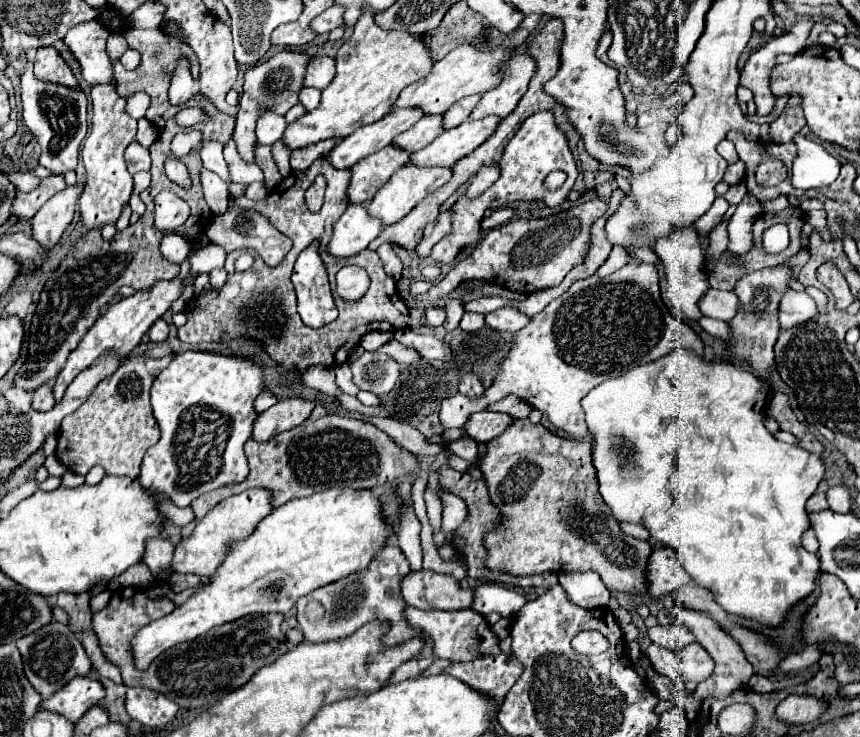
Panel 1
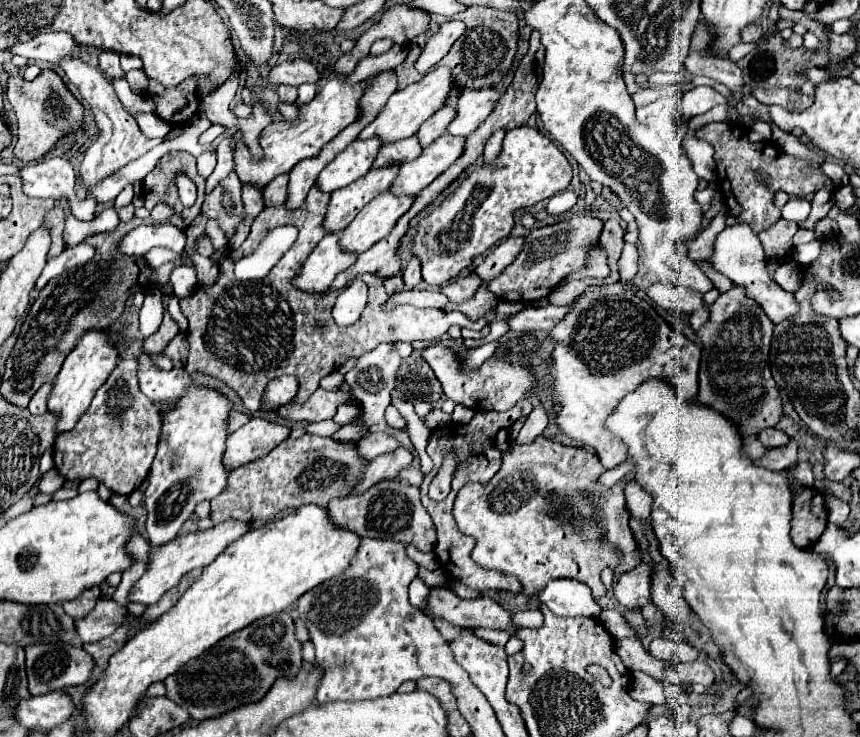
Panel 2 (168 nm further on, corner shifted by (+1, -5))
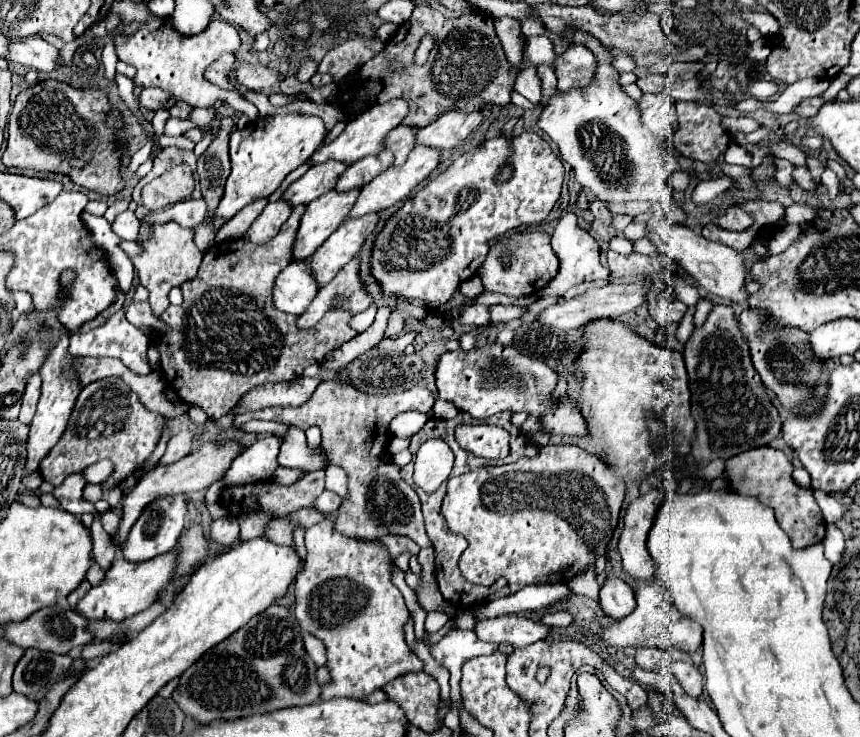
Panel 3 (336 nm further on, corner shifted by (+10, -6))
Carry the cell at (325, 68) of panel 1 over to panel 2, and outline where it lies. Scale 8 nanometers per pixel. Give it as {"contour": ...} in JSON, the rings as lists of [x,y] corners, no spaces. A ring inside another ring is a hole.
{"contour":[[[284,60],[278,66],[270,70],[270,82],[274,84],[318,84],[322,80],[322,74],[316,70],[316,66],[308,60]]]}

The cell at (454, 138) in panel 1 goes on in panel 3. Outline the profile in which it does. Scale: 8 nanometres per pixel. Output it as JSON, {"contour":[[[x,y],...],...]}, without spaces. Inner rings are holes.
{"contour":[[[421,145],[421,147],[415,147],[415,149],[409,153],[405,165],[401,165],[401,167],[389,167],[387,171],[383,171],[381,175],[377,175],[377,177],[373,179],[373,183],[369,183],[369,185],[365,185],[365,187],[361,189],[355,205],[353,205],[351,211],[349,211],[349,217],[363,217],[363,215],[367,215],[367,213],[375,213],[375,211],[387,209],[387,207],[395,205],[395,203],[403,201],[423,179],[427,179],[427,175],[429,175],[437,165],[439,165],[439,151],[435,151],[435,149],[431,149],[431,147],[423,147],[423,145]]]}

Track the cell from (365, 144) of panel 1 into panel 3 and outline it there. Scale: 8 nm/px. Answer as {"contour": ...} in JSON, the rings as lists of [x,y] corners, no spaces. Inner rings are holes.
{"contour":[[[329,161],[321,163],[317,167],[311,167],[303,177],[299,177],[295,183],[291,183],[283,193],[281,199],[287,201],[287,205],[309,205],[313,199],[321,197],[323,193],[331,191],[335,187],[335,181],[345,171],[345,163]]]}

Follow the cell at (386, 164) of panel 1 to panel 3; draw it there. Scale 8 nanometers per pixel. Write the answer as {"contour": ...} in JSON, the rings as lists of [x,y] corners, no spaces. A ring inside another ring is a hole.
{"contour":[[[359,189],[337,193],[329,191],[311,201],[299,221],[297,237],[291,251],[291,261],[303,261],[311,257],[323,241],[347,219],[349,209],[359,197]]]}

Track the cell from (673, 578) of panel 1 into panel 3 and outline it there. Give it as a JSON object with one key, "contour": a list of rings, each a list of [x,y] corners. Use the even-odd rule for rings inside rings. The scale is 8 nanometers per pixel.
{"contour":[[[617,577],[607,579],[599,591],[599,607],[601,607],[603,615],[607,615],[611,619],[627,617],[637,607],[633,589]]]}

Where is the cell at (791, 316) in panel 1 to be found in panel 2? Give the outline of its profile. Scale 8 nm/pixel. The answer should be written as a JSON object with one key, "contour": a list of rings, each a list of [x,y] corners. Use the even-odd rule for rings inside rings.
{"contour":[[[738,222],[736,226],[726,226],[726,230],[722,230],[718,234],[716,244],[714,244],[714,256],[710,258],[710,262],[714,264],[714,268],[718,272],[728,276],[732,280],[732,284],[744,286],[746,294],[762,306],[762,310],[768,314],[768,318],[774,324],[784,322],[788,318],[794,318],[800,312],[800,304],[796,302],[794,294],[782,290],[772,278],[768,278],[762,242],[756,232],[748,230],[748,226],[744,226],[744,222]]]}

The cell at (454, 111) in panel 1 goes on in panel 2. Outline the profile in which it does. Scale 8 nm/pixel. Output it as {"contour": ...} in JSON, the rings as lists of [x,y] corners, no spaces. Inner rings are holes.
{"contour":[[[446,104],[444,108],[440,108],[434,116],[428,118],[428,122],[424,122],[420,126],[420,130],[416,132],[416,136],[420,138],[420,144],[426,148],[428,144],[432,144],[436,138],[440,138],[446,128],[448,128],[448,122],[452,122],[452,118],[456,116],[456,108],[452,104]]]}

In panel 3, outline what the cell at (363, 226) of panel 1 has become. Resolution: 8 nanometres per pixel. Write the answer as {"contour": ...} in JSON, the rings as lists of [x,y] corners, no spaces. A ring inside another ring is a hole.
{"contour":[[[295,261],[277,275],[273,287],[273,305],[283,313],[299,317],[311,305],[315,295],[317,289],[309,271],[309,261]]]}

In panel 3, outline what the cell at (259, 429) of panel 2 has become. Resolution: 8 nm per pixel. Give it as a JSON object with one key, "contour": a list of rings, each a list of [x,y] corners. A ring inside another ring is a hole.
{"contour":[[[235,441],[229,443],[201,443],[199,449],[195,449],[191,455],[179,459],[177,463],[171,465],[159,465],[153,471],[147,471],[139,483],[123,497],[123,515],[121,515],[121,523],[119,529],[115,533],[115,543],[123,545],[131,527],[135,525],[135,521],[139,519],[139,515],[143,513],[143,507],[147,507],[147,503],[153,503],[155,499],[159,499],[159,495],[179,495],[179,493],[195,493],[201,489],[211,487],[215,481],[221,481],[225,471],[229,469],[231,461],[237,457],[239,453],[239,445]]]}

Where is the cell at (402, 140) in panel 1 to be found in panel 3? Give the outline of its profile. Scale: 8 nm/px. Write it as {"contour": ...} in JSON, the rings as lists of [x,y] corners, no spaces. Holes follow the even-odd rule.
{"contour":[[[381,151],[379,155],[363,157],[343,171],[343,175],[337,179],[335,191],[343,193],[343,191],[351,191],[351,189],[361,189],[367,183],[371,183],[381,171],[389,169],[391,163],[393,163],[391,151]]]}

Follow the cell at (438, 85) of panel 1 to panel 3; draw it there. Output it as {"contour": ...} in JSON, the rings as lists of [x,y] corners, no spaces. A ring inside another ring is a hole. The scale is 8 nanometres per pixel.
{"contour":[[[391,99],[387,103],[375,103],[365,113],[361,113],[355,119],[347,121],[345,129],[341,131],[341,135],[335,141],[319,147],[319,151],[315,151],[315,155],[311,155],[311,159],[309,159],[311,167],[313,165],[319,165],[319,163],[325,163],[327,159],[333,159],[333,161],[341,161],[341,163],[351,165],[351,163],[363,159],[367,155],[381,153],[383,151],[383,139],[385,139],[387,131],[391,131],[397,125],[401,125],[403,115],[407,115],[407,103],[403,99]]]}

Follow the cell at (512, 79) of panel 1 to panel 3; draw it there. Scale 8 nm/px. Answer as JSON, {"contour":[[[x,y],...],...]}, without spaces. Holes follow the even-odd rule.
{"contour":[[[481,111],[475,113],[445,113],[439,119],[435,119],[431,125],[423,127],[415,135],[415,145],[425,145],[433,149],[453,149],[459,143],[463,143],[475,127],[481,123]]]}

